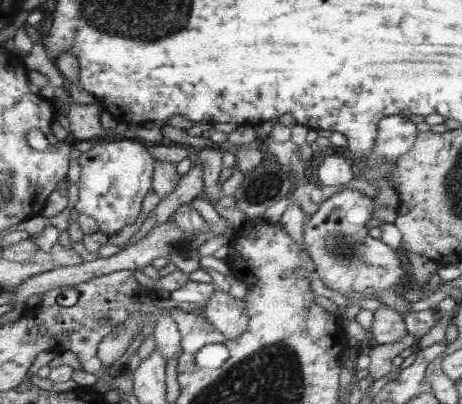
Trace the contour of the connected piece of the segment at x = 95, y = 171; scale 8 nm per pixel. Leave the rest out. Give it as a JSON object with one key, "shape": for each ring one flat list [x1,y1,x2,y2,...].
{"shape":[[106,140,97,143,78,157,81,175,76,182,79,188,75,209,98,223,100,233,110,238,124,226,134,224,142,212,142,202,153,186,155,160,141,140]]}

